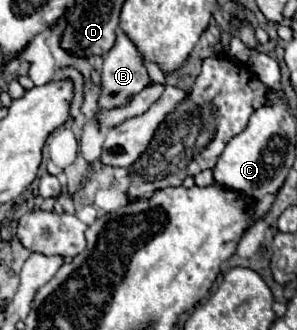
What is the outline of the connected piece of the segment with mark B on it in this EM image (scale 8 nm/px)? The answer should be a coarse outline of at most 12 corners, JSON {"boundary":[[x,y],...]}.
{"boundary":[[119,29],[103,61],[99,109],[127,107],[147,85],[141,55]]}

